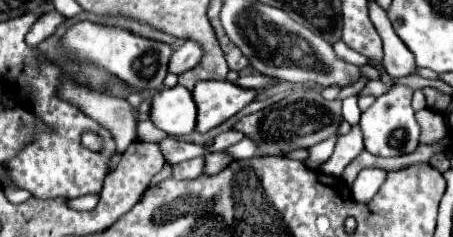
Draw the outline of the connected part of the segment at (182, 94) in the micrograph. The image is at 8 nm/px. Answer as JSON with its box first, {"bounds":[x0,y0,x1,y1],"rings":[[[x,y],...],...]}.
{"bounds":[150,84,196,136],"rings":[[[176,84],[174,88],[162,88],[152,98],[150,120],[156,128],[168,136],[186,136],[196,124],[196,104],[190,90]]]}

